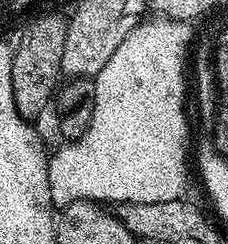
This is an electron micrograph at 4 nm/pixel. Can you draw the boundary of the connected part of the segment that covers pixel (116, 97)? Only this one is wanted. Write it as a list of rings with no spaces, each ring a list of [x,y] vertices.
[[[145,20],[130,31],[94,77],[94,111],[88,130],[49,156],[48,182],[53,206],[63,207],[75,201],[163,203],[182,197],[188,181],[188,161],[190,165],[190,124],[181,117],[182,55],[186,38],[178,22],[152,20],[156,21]]]

